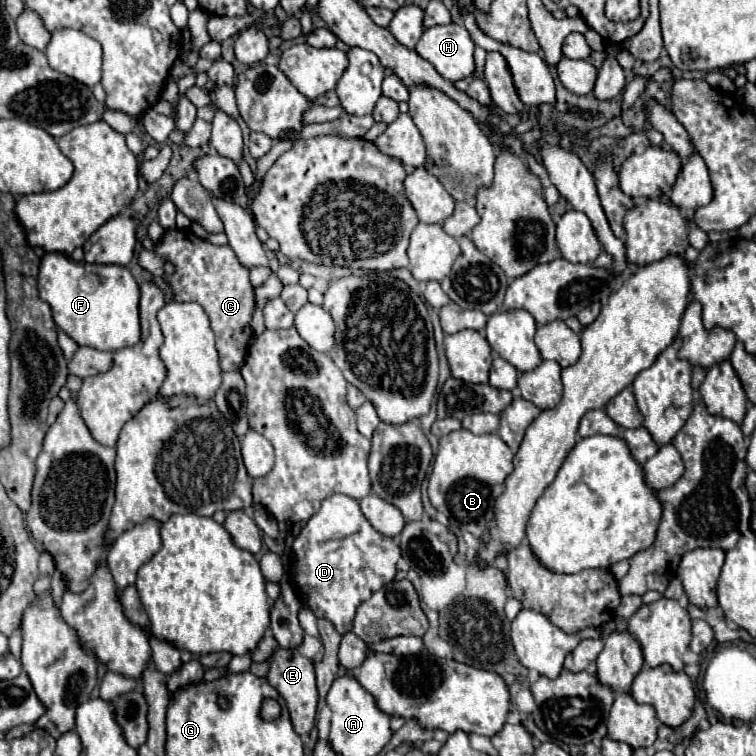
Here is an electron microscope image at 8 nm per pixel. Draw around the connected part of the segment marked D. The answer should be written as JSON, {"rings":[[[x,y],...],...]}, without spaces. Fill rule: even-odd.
{"rings":[[[332,495],[322,501],[320,511],[310,517],[294,539],[292,555],[302,601],[318,619],[328,619],[344,635],[352,629],[356,607],[394,579],[400,549],[392,539],[374,531],[362,515],[358,501],[346,495]]]}

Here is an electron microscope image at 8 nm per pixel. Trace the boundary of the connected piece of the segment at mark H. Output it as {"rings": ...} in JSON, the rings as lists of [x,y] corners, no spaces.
{"rings":[[[450,23],[426,29],[416,51],[448,81],[464,79],[474,71],[474,43],[464,25]]]}

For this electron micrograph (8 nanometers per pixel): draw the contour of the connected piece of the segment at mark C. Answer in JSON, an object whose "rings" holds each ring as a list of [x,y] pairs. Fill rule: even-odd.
{"rings":[[[174,229],[164,233],[162,241],[156,247],[156,253],[146,249],[140,253],[140,265],[154,275],[162,275],[172,285],[176,301],[196,301],[204,307],[216,337],[216,349],[220,353],[222,371],[240,369],[246,357],[246,341],[252,337],[250,319],[256,301],[248,269],[240,265],[234,251],[228,245],[212,245],[210,241],[200,239],[188,229]],[[164,259],[172,261],[176,267],[176,273],[172,277],[164,275],[162,271]]]}

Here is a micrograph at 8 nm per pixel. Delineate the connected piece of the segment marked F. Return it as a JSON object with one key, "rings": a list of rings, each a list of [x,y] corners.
{"rings":[[[46,253],[40,263],[38,293],[50,305],[56,325],[78,345],[118,351],[138,343],[140,289],[126,267],[74,261],[62,253]]]}

